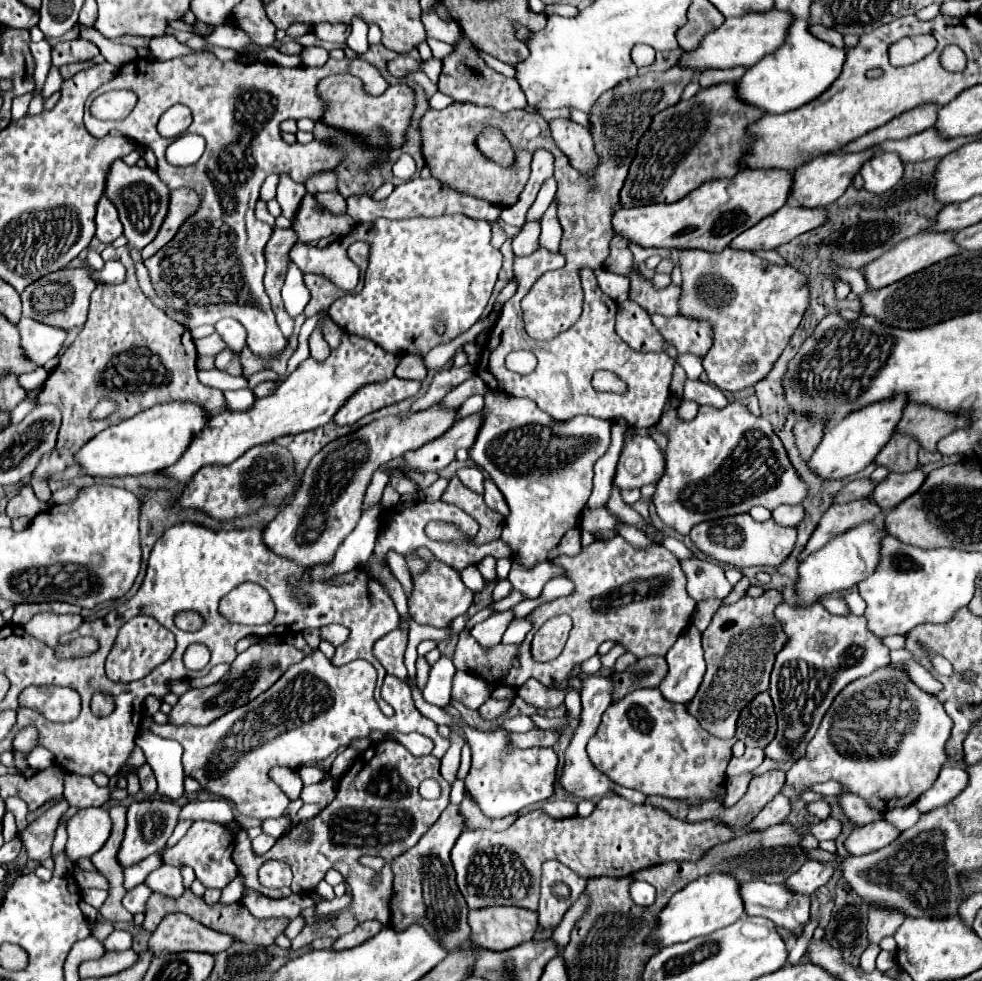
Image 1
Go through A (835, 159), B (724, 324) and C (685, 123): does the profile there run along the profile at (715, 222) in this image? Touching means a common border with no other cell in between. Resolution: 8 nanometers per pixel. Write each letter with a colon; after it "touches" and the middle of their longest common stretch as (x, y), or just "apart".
A: touches (791, 187)
B: touches (703, 248)
C: touches (685, 195)

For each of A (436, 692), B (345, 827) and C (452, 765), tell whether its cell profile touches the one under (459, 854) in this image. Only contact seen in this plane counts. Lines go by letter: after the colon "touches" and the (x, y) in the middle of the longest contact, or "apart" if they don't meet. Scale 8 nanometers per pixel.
A: apart
B: apart
C: apart

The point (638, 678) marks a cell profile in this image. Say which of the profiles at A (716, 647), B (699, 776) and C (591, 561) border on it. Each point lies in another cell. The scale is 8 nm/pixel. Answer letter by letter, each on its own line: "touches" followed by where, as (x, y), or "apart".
A: apart
B: touches (634, 691)
C: touches (651, 654)

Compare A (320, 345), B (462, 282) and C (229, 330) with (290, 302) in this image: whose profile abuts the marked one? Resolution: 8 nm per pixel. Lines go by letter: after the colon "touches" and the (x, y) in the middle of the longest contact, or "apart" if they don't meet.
A: apart
B: touches (297, 266)
C: apart

